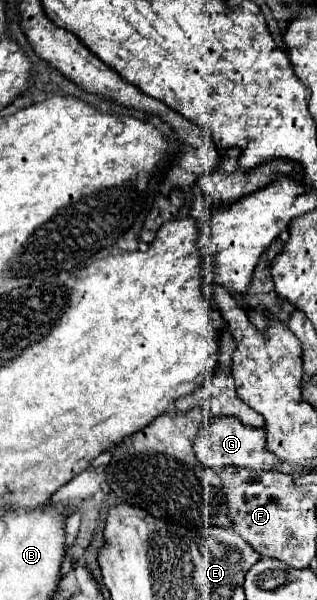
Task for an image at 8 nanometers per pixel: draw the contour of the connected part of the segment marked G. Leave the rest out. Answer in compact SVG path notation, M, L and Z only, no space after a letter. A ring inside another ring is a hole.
M210 413L204 429L198 433L198 437L194 441L194 451L196 451L198 459L216 473L220 473L222 467L226 467L226 465L236 465L236 467L256 469L256 471L272 471L278 461L276 455L272 455L266 449L264 429L248 427L238 417L230 417L230 415L226 417L226 415L212 415Z

